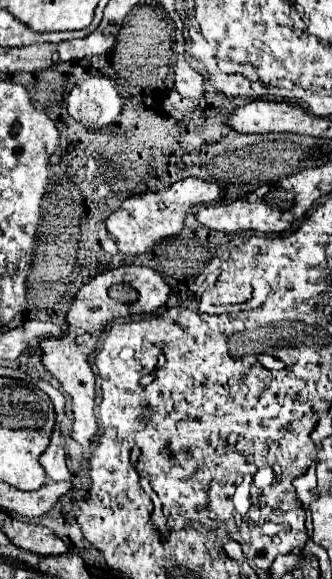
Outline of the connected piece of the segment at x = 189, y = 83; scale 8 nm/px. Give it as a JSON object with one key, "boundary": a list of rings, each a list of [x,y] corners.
{"boundary":[[[178,50],[178,62],[174,66],[174,86],[182,96],[198,100],[204,96],[204,76],[188,66],[182,50]]]}

